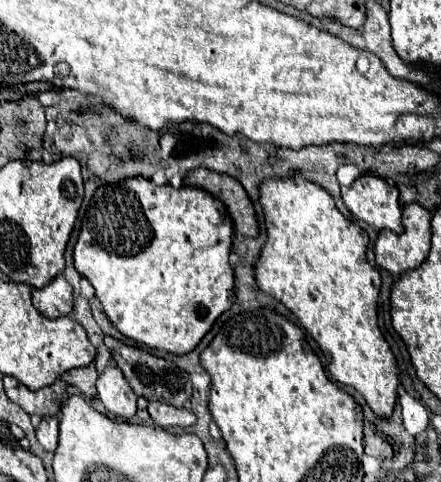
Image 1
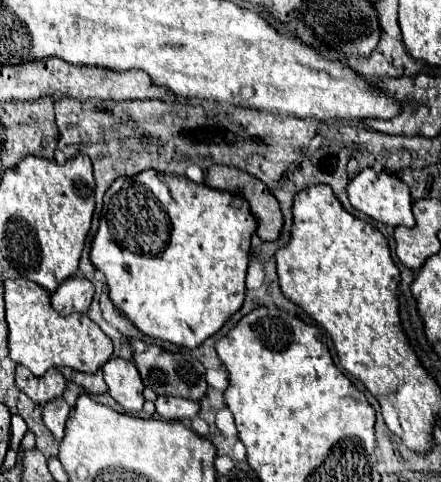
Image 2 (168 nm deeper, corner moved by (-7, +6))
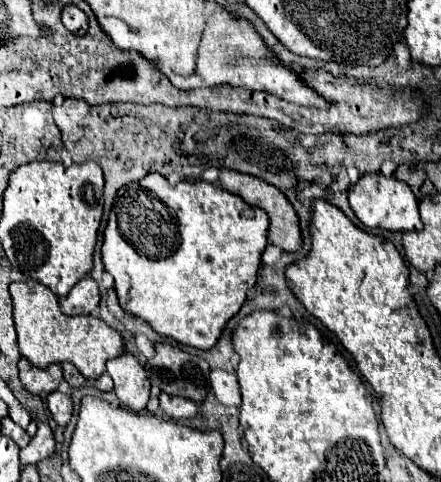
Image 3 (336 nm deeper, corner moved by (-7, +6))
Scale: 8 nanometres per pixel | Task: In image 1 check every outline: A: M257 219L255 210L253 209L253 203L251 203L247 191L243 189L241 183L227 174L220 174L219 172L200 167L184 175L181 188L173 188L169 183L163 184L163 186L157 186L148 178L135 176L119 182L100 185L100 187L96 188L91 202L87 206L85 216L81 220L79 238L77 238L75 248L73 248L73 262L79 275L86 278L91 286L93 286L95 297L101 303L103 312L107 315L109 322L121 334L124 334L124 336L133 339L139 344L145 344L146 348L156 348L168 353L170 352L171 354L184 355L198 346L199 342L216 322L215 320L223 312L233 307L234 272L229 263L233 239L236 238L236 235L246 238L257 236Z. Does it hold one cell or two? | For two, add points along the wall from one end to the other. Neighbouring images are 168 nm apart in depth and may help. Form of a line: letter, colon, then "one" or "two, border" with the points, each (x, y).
A: two, border (183, 185), (201, 187), (216, 197), (225, 206), (235, 235)

